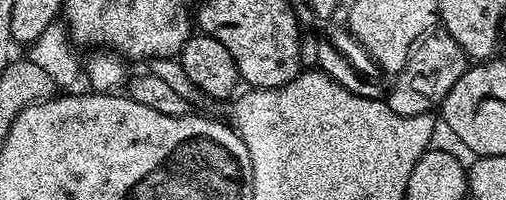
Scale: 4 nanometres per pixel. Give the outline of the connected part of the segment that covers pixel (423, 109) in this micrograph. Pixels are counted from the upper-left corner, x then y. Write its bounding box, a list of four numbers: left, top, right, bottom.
[386,30,469,116]

